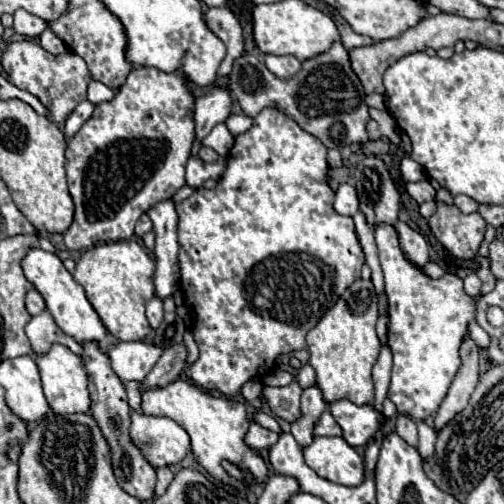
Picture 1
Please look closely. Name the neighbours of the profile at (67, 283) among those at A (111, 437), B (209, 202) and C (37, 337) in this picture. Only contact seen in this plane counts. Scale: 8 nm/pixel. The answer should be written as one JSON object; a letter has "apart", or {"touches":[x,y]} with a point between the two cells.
{"A":{"touches":[98,343]},"B":"apart","C":{"touches":[61,328]}}

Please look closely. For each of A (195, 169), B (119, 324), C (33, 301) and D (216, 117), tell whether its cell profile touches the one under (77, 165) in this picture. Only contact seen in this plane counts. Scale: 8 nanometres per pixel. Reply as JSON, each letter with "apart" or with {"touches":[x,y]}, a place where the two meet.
{"A":{"touches":[184,170]},"B":{"touches":[106,241]},"C":"apart","D":{"touches":[193,119]}}

